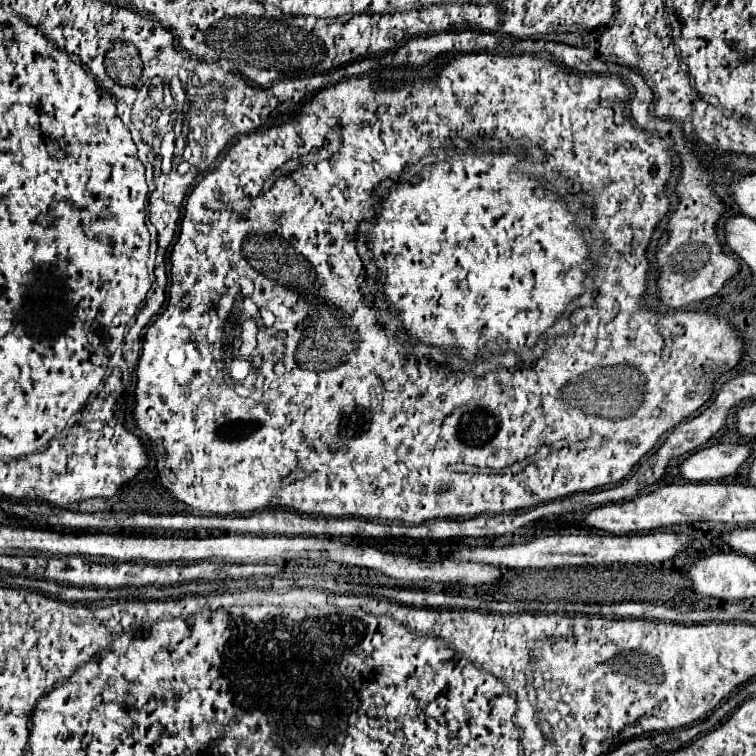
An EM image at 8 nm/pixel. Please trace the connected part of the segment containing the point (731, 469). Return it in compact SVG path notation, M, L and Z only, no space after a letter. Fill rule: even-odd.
M716 444L688 456L678 468L690 482L712 482L734 474L750 456L748 446Z

